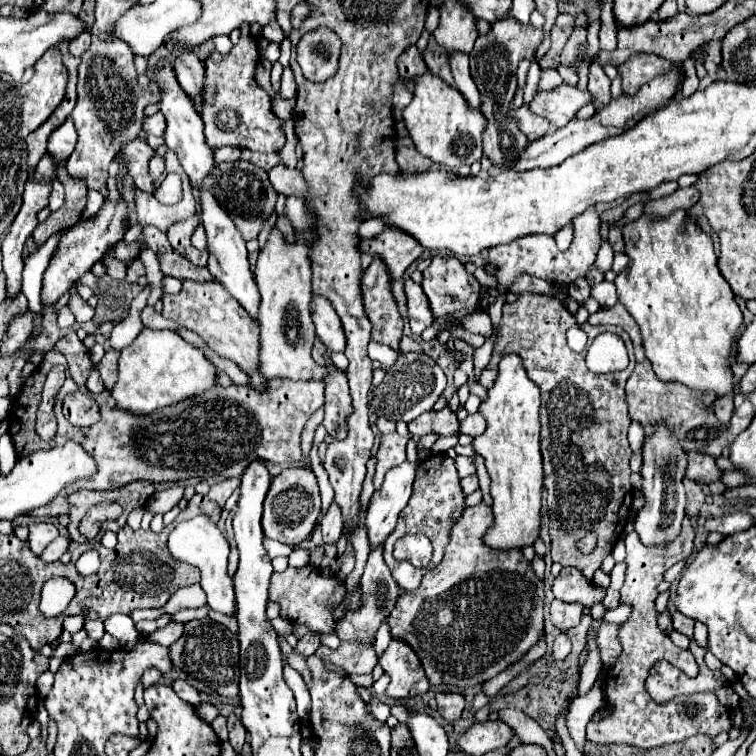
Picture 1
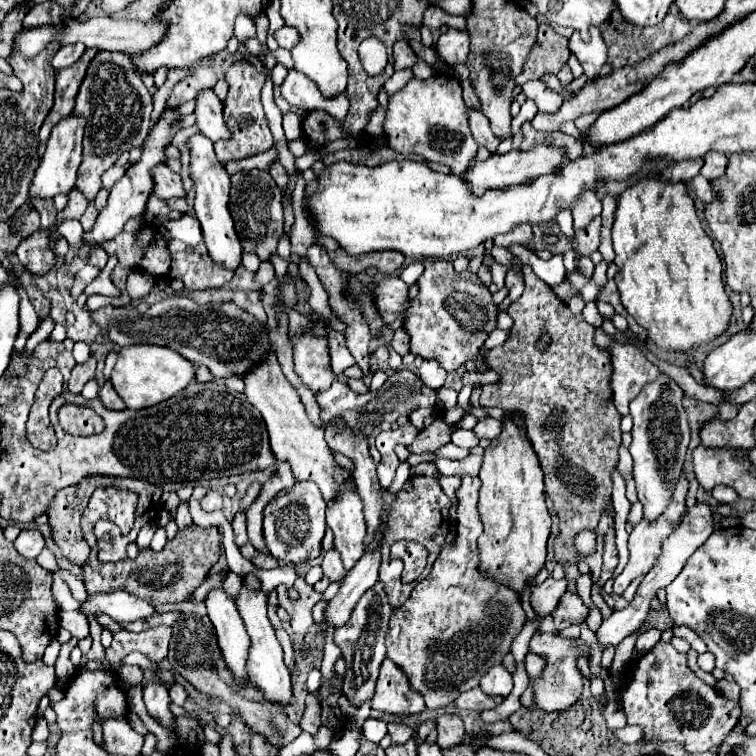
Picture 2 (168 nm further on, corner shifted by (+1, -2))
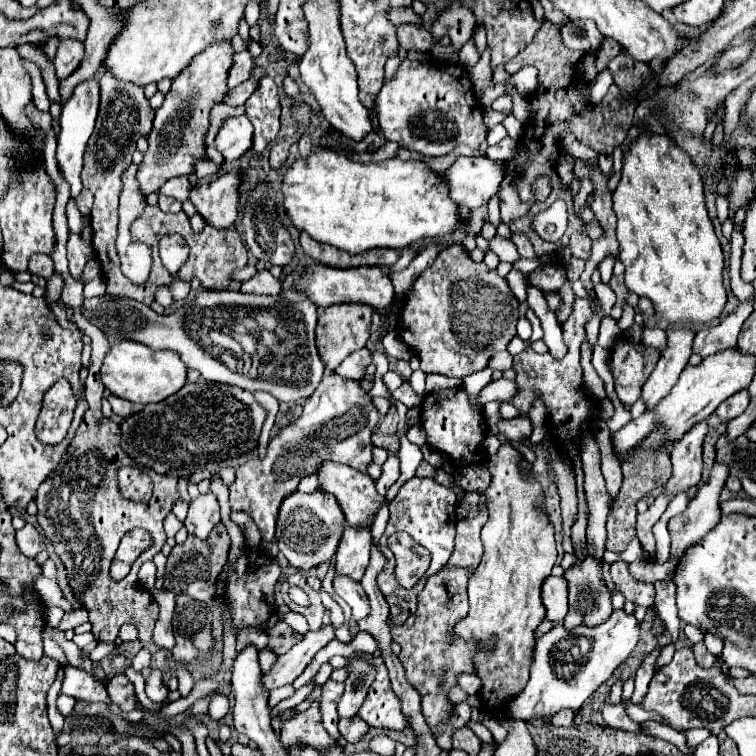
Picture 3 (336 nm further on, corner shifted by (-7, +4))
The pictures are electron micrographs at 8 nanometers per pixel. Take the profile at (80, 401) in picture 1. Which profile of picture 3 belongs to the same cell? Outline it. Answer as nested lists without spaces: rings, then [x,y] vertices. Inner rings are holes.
[[[31,101],[26,105],[26,114],[29,119],[46,133],[44,145],[44,164],[46,172],[56,187],[56,207],[54,207],[54,231],[56,231],[56,249],[52,253],[52,261],[56,271],[64,273],[66,277],[66,287],[64,287],[64,303],[72,305],[74,317],[76,317],[76,327],[90,335],[92,339],[92,359],[88,367],[88,377],[86,377],[86,401],[88,401],[88,411],[84,413],[82,421],[70,441],[60,465],[54,469],[50,477],[38,487],[36,491],[36,507],[38,507],[38,523],[44,531],[44,535],[52,541],[54,551],[62,559],[68,575],[68,585],[74,591],[74,597],[88,609],[88,617],[92,623],[92,633],[96,641],[114,641],[120,627],[124,623],[132,623],[136,627],[148,627],[148,637],[152,637],[152,629],[158,617],[158,605],[154,597],[150,595],[148,589],[144,589],[138,581],[138,569],[144,561],[150,561],[160,547],[166,543],[164,527],[162,521],[164,517],[172,511],[174,503],[180,499],[178,493],[178,481],[174,475],[158,475],[150,469],[148,475],[154,481],[154,495],[150,503],[132,503],[126,501],[120,491],[116,489],[116,473],[118,467],[122,465],[136,465],[136,461],[120,447],[122,433],[120,427],[108,419],[102,417],[102,395],[105,387],[100,385],[100,365],[104,361],[104,353],[110,347],[108,339],[100,329],[92,327],[88,319],[78,315],[80,303],[84,299],[82,295],[82,283],[74,281],[68,273],[68,261],[66,261],[66,241],[68,241],[68,223],[66,223],[66,205],[70,198],[70,185],[64,179],[56,160],[57,141],[52,129],[52,117],[48,112],[40,111],[35,103]],[[134,527],[144,527],[152,533],[154,545],[150,551],[142,553],[140,559],[134,563],[130,575],[126,575],[120,583],[112,581],[108,575],[110,563],[114,559],[114,551],[118,549],[120,539],[124,537],[126,531]]]

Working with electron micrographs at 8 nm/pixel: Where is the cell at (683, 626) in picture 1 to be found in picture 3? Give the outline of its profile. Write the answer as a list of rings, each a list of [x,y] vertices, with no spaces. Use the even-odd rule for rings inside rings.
[[[706,633],[704,643],[706,643],[706,647],[708,647],[708,651],[710,651],[712,655],[720,655],[722,649],[724,649],[724,639],[720,639],[720,637],[716,637],[716,635],[708,635],[708,633]]]

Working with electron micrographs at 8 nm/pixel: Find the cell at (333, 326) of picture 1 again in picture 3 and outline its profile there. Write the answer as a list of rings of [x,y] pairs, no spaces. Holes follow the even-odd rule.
[[[360,349],[356,353],[350,353],[332,373],[350,379],[350,381],[362,381],[366,375],[366,367],[372,363],[372,355],[368,349]]]

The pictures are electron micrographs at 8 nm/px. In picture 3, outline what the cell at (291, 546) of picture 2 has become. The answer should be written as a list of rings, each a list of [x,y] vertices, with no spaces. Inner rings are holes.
[[[292,493],[292,497],[284,499],[280,507],[280,521],[276,527],[276,543],[288,563],[300,571],[308,571],[318,567],[320,563],[330,563],[334,557],[340,537],[344,531],[344,513],[330,493]]]

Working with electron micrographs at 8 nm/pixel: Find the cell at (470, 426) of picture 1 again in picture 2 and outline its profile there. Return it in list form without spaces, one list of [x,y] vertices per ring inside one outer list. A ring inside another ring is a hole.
[[[492,417],[480,419],[474,427],[474,433],[478,439],[494,439],[496,435],[500,435],[500,421]]]

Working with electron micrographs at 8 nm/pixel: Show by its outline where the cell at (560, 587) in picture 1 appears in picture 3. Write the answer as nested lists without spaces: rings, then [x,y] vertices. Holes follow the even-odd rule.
[[[548,577],[542,585],[542,603],[546,607],[546,619],[560,623],[568,611],[566,581],[564,577]]]

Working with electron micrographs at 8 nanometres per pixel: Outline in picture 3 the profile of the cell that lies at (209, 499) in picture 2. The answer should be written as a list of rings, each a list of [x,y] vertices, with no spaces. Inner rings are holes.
[[[212,493],[200,495],[190,503],[188,515],[184,519],[186,531],[190,535],[196,535],[198,539],[206,539],[218,523],[220,523],[220,507]]]

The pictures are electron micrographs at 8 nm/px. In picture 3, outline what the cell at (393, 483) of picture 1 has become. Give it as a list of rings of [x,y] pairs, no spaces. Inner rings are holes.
[[[328,625],[324,629],[318,631],[308,631],[300,643],[296,643],[288,653],[280,655],[272,667],[272,671],[268,671],[262,677],[262,685],[266,691],[272,691],[276,687],[282,685],[290,685],[298,675],[302,675],[302,671],[306,669],[306,665],[312,661],[312,657],[324,647],[328,645],[332,639],[336,639],[334,635],[334,627]]]

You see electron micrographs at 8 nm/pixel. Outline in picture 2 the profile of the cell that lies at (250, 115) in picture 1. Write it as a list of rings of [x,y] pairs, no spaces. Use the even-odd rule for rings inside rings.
[[[234,61],[226,75],[228,83],[228,95],[224,99],[224,121],[230,131],[230,139],[222,139],[214,143],[214,151],[220,163],[226,163],[230,159],[240,159],[240,157],[250,157],[268,151],[274,145],[272,131],[268,127],[268,119],[264,115],[262,103],[260,103],[260,91],[264,85],[264,75],[258,73],[248,61]]]

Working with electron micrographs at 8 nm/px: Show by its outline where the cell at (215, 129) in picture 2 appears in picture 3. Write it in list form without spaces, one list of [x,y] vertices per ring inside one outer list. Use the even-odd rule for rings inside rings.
[[[234,117],[224,123],[216,137],[216,147],[224,155],[226,163],[240,159],[246,151],[252,149],[254,127],[248,117]]]

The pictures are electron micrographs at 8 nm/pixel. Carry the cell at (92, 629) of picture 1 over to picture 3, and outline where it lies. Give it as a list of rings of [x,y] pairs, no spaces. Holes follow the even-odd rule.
[[[38,575],[38,577],[34,579],[34,587],[36,587],[36,593],[42,597],[42,601],[44,601],[46,605],[62,607],[66,613],[74,611],[72,605],[64,599],[64,595],[62,595],[62,591],[58,589],[58,585],[56,585],[54,579],[48,579],[48,577],[44,577],[44,575]]]

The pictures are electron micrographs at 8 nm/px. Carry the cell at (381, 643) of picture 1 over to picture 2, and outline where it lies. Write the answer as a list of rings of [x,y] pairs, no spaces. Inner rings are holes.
[[[368,717],[364,721],[364,727],[362,727],[366,739],[374,741],[374,743],[380,743],[380,739],[386,735],[386,723],[382,719],[374,719],[374,717]]]

